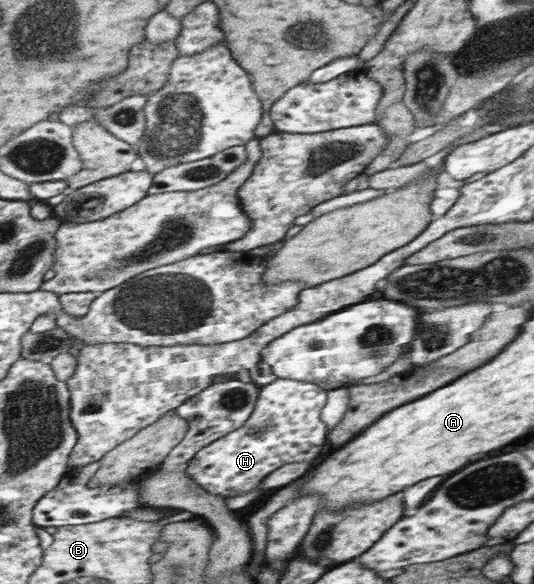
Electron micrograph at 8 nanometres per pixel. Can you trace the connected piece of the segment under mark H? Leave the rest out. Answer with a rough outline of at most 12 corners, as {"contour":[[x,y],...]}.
{"contour":[[277,378],[245,427],[186,465],[207,493],[243,495],[327,443],[327,391]]}

